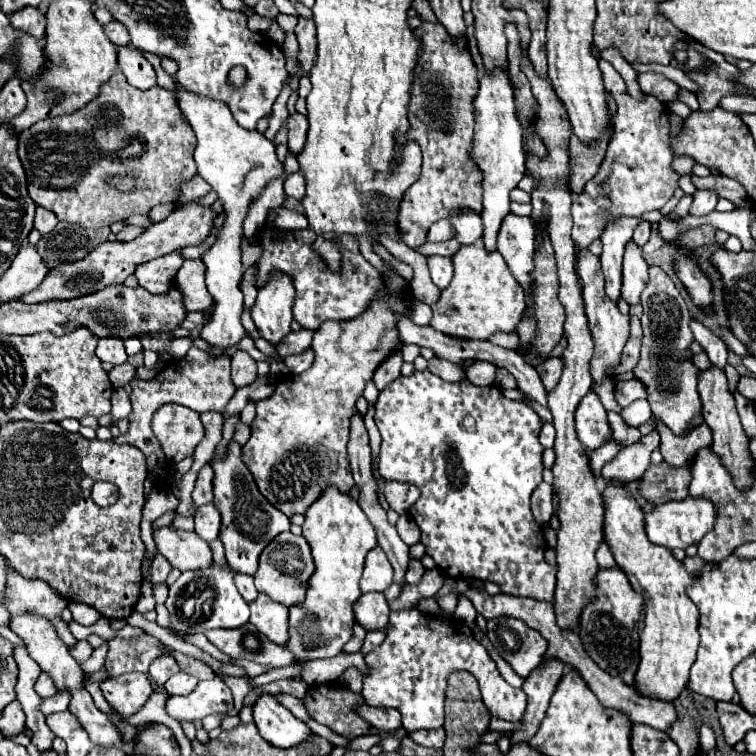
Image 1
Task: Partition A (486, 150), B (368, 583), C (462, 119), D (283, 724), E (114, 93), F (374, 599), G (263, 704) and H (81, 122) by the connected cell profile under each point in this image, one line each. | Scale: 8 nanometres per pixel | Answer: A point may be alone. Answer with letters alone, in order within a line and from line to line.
A
B
C
D G
E H
F

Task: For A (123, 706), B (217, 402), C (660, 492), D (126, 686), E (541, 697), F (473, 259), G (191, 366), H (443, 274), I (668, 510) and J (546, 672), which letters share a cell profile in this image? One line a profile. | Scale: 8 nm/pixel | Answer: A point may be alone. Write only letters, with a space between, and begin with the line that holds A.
A D
B G
C
E J
F
H
I

